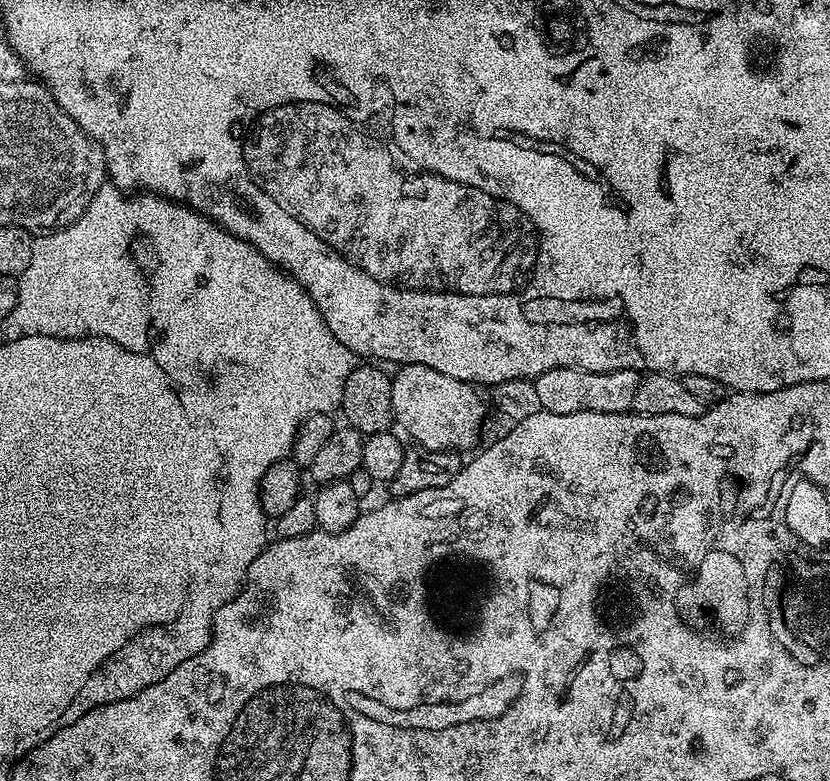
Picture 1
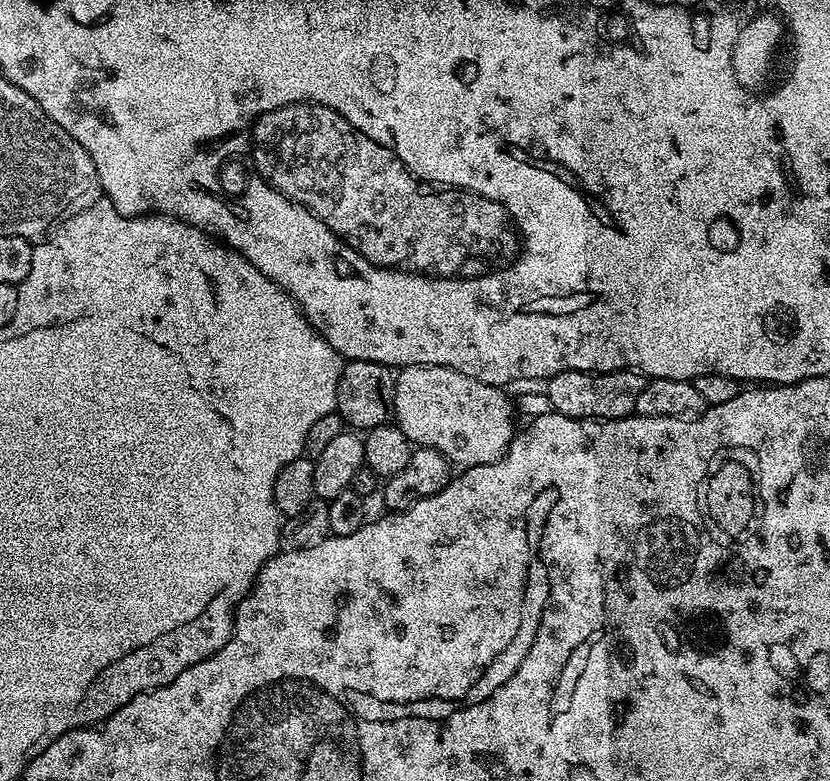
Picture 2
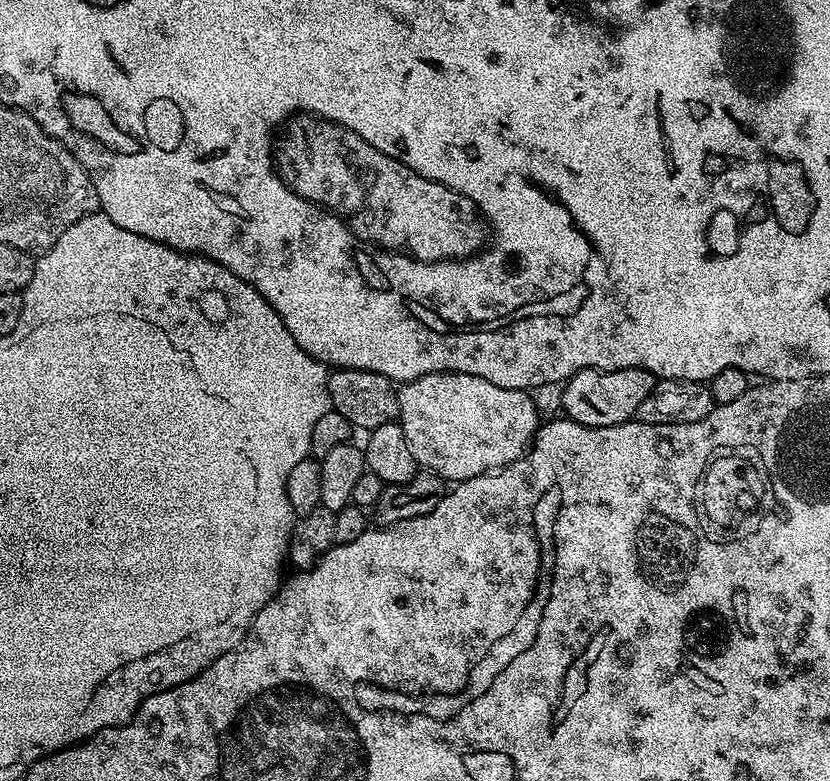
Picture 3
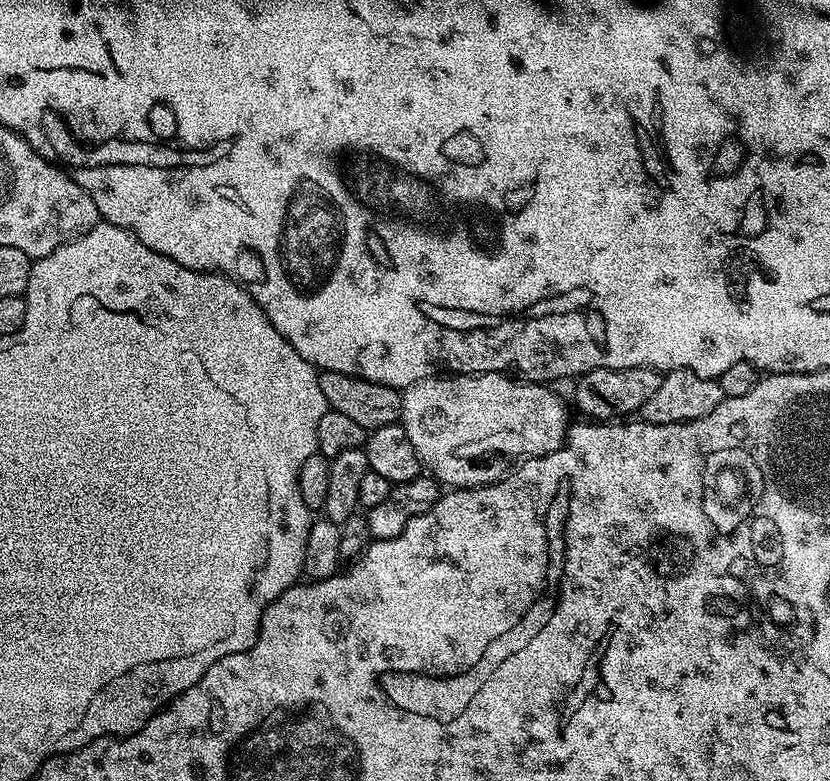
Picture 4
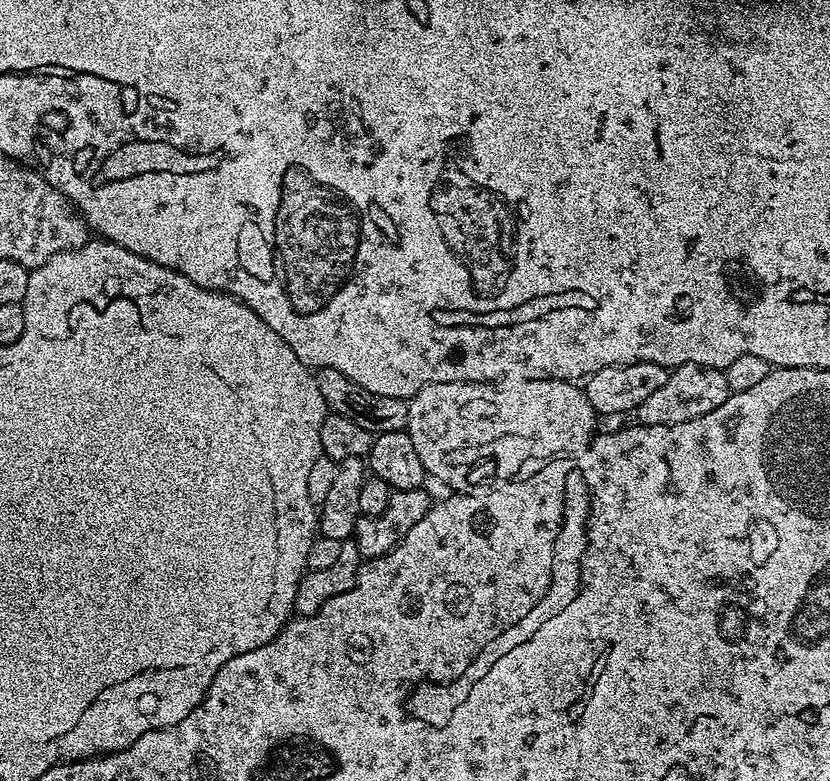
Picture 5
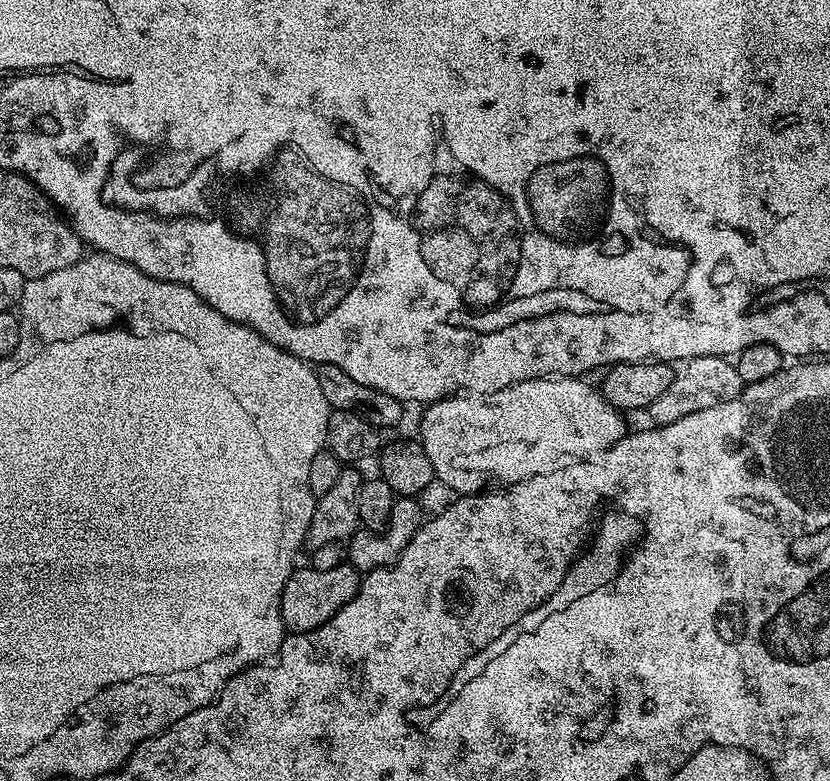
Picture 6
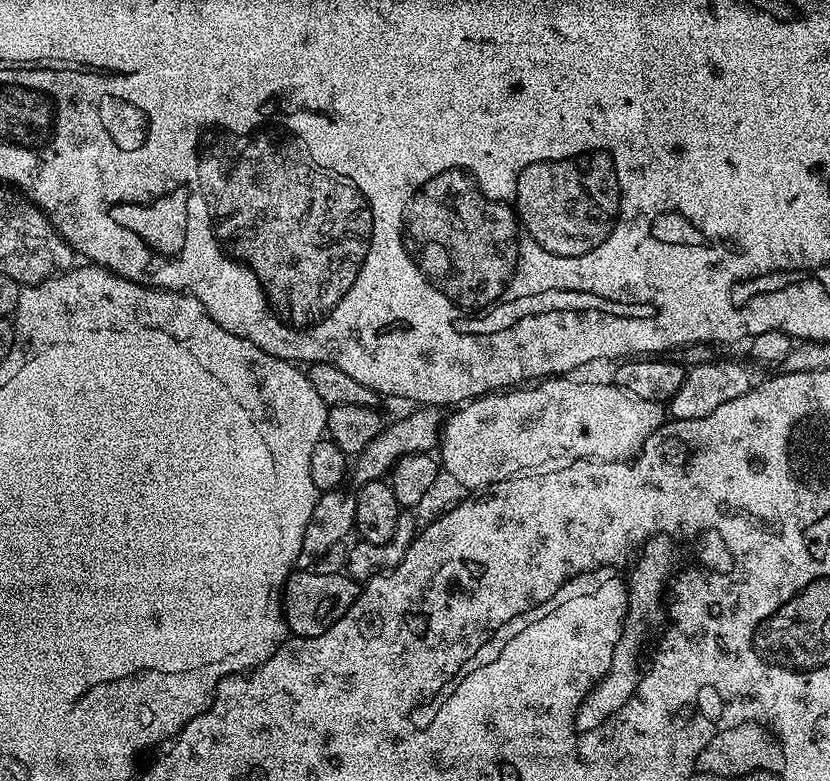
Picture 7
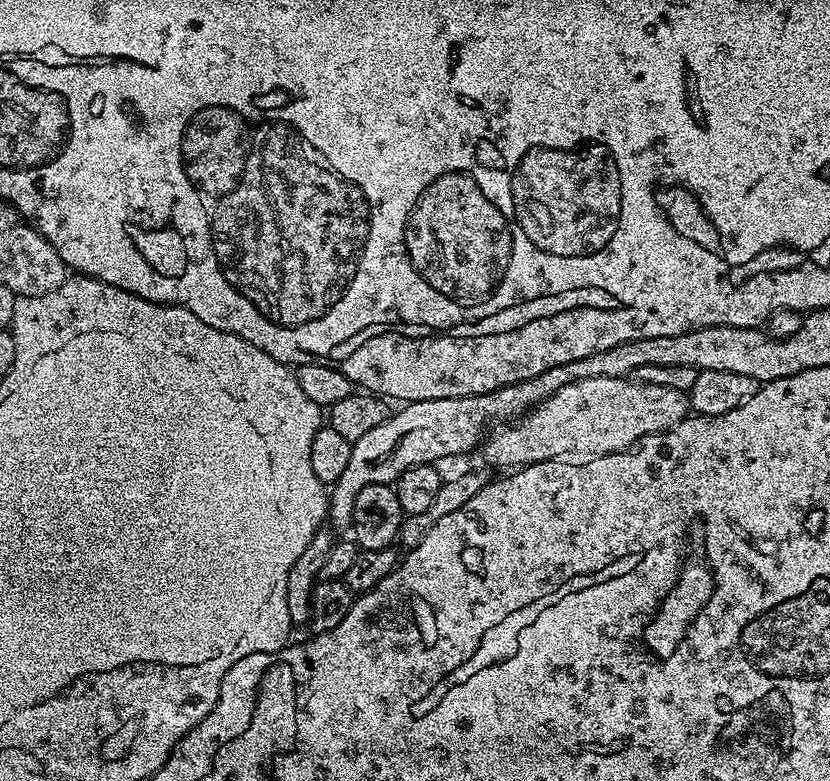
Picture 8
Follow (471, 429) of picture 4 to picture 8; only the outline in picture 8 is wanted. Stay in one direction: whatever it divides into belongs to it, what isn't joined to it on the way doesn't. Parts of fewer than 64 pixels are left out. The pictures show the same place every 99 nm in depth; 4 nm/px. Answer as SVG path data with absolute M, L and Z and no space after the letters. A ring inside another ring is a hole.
M586 378L582 382L562 386L558 394L546 398L546 402L539 404L537 408L521 416L519 420L497 427L483 441L485 462L497 464L500 468L509 467L508 469L515 470L523 468L526 464L537 464L543 460L567 457L569 455L567 452L581 452L581 457L584 458L623 452L639 445L645 436L667 432L689 415L688 393L685 389L644 382L631 384L632 382L628 378Z

